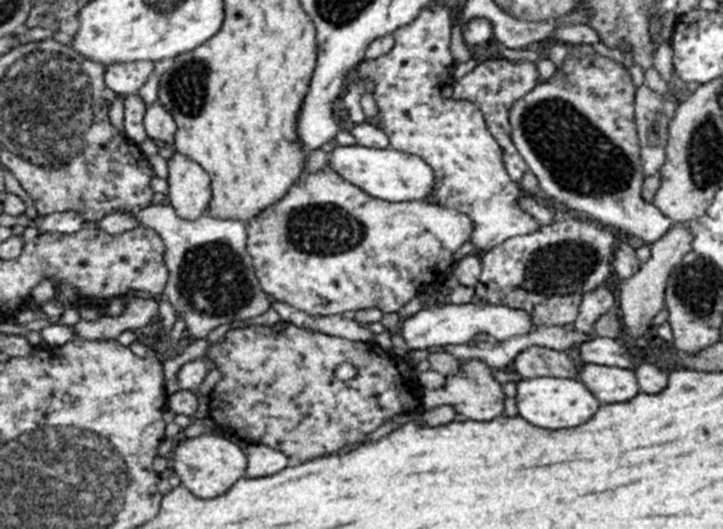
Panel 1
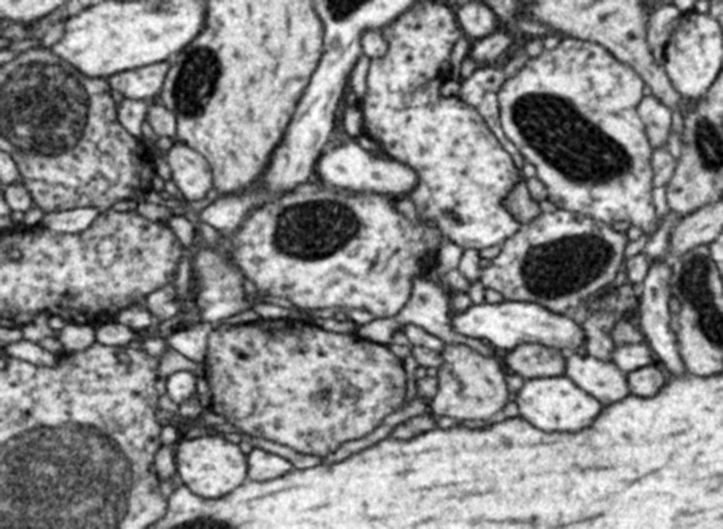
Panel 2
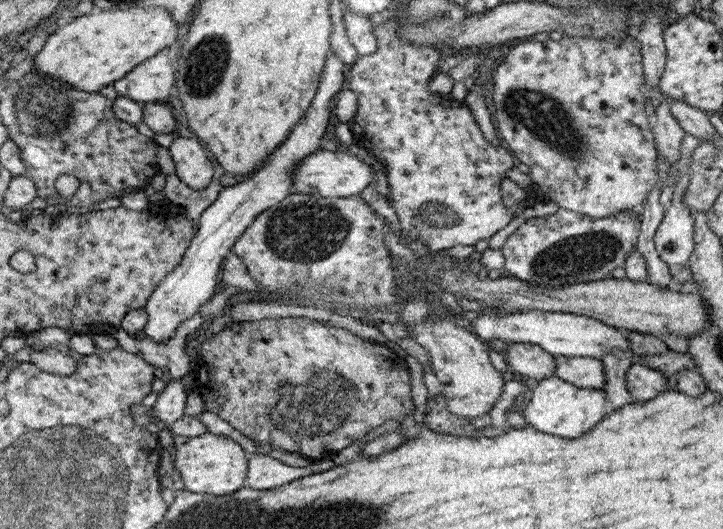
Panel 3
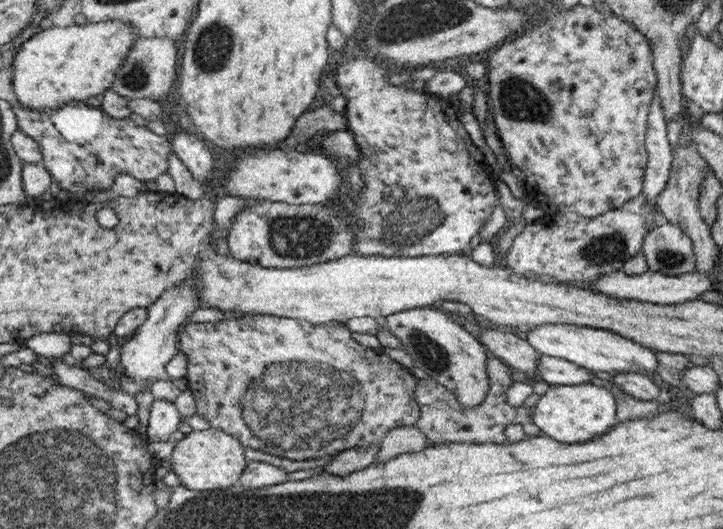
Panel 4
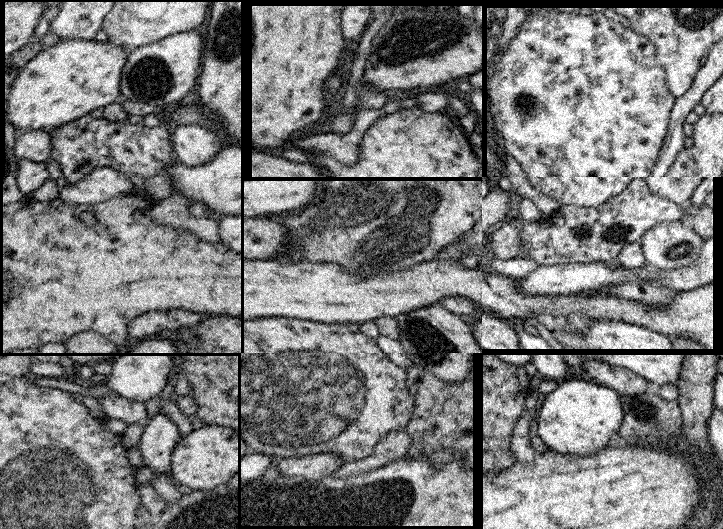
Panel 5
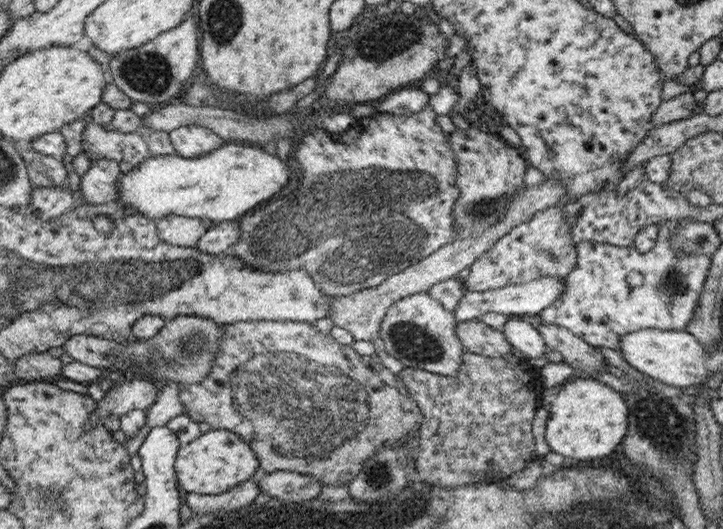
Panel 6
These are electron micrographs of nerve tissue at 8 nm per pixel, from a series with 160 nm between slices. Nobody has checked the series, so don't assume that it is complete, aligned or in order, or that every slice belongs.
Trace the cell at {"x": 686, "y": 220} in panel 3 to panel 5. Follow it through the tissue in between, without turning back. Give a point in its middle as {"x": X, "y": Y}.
{"x": 669, "y": 245}

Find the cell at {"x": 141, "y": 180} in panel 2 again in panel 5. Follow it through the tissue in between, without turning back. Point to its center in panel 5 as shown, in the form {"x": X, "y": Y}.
{"x": 85, "y": 144}

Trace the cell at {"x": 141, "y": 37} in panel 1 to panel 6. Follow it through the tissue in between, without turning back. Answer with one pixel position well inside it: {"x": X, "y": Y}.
{"x": 59, "y": 85}

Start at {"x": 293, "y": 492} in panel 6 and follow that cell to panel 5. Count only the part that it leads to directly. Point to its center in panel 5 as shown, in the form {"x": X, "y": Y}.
{"x": 313, "y": 468}

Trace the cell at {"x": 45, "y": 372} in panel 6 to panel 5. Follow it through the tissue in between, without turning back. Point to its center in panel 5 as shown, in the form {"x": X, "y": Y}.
{"x": 15, "y": 365}

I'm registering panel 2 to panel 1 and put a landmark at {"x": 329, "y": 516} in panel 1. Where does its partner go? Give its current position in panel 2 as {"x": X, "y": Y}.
{"x": 329, "y": 516}

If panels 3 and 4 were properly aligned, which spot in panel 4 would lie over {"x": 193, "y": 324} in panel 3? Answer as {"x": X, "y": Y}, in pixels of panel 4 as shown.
{"x": 188, "y": 325}

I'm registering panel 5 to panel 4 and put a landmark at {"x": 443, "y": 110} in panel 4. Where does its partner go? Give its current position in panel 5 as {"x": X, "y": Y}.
{"x": 453, "y": 121}

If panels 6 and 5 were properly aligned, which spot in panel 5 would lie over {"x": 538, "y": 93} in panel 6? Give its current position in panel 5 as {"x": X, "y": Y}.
{"x": 543, "y": 107}

